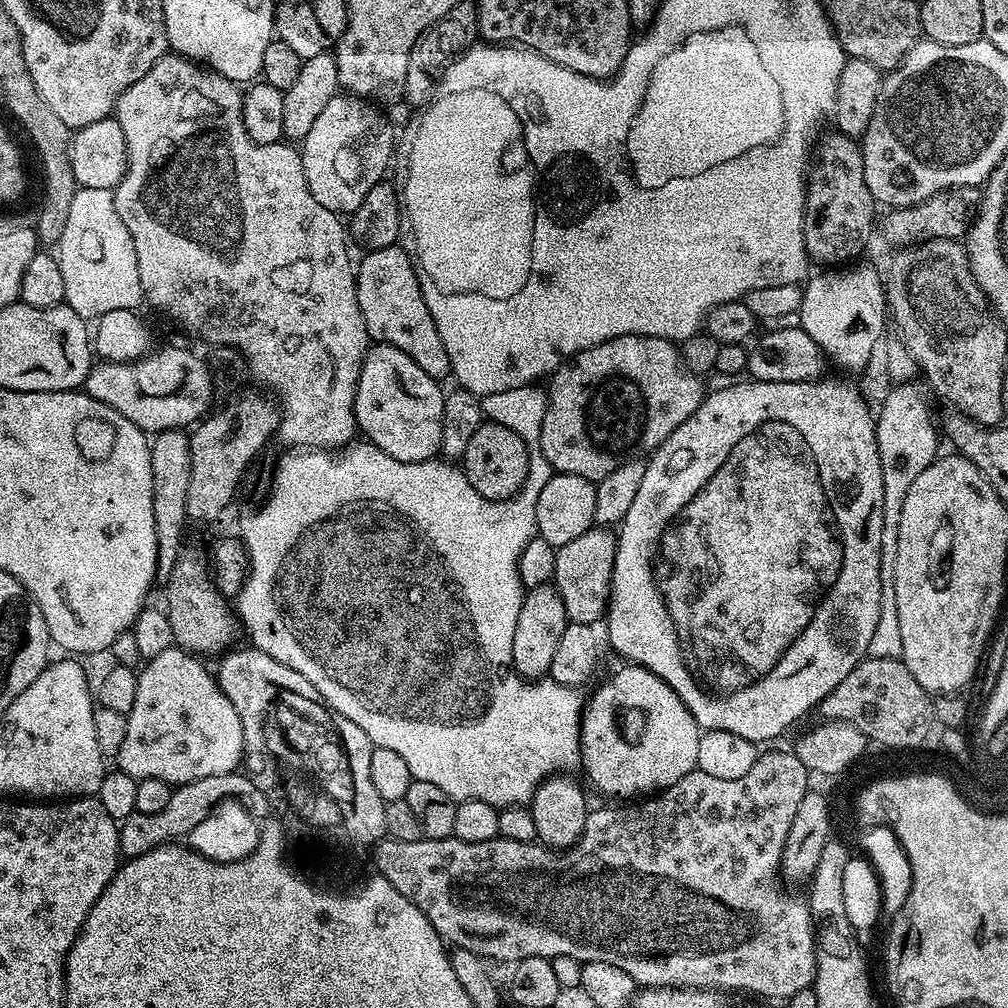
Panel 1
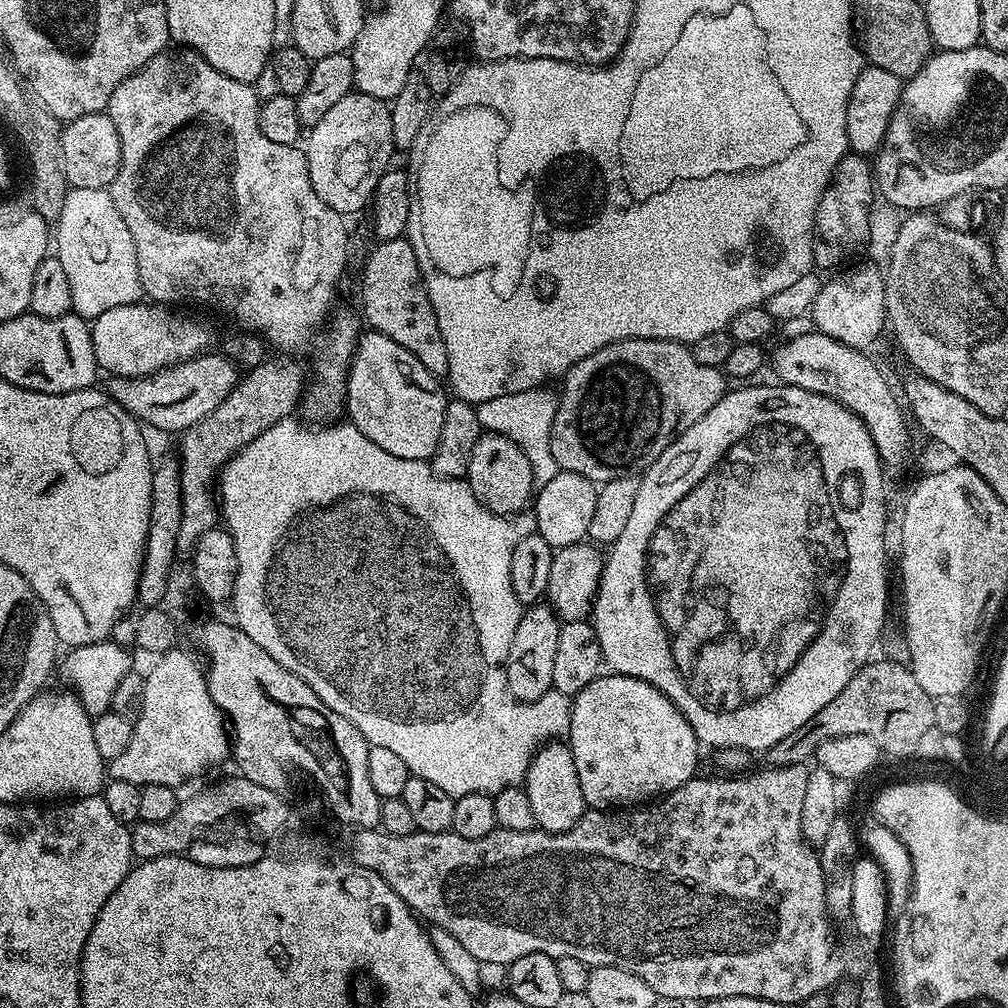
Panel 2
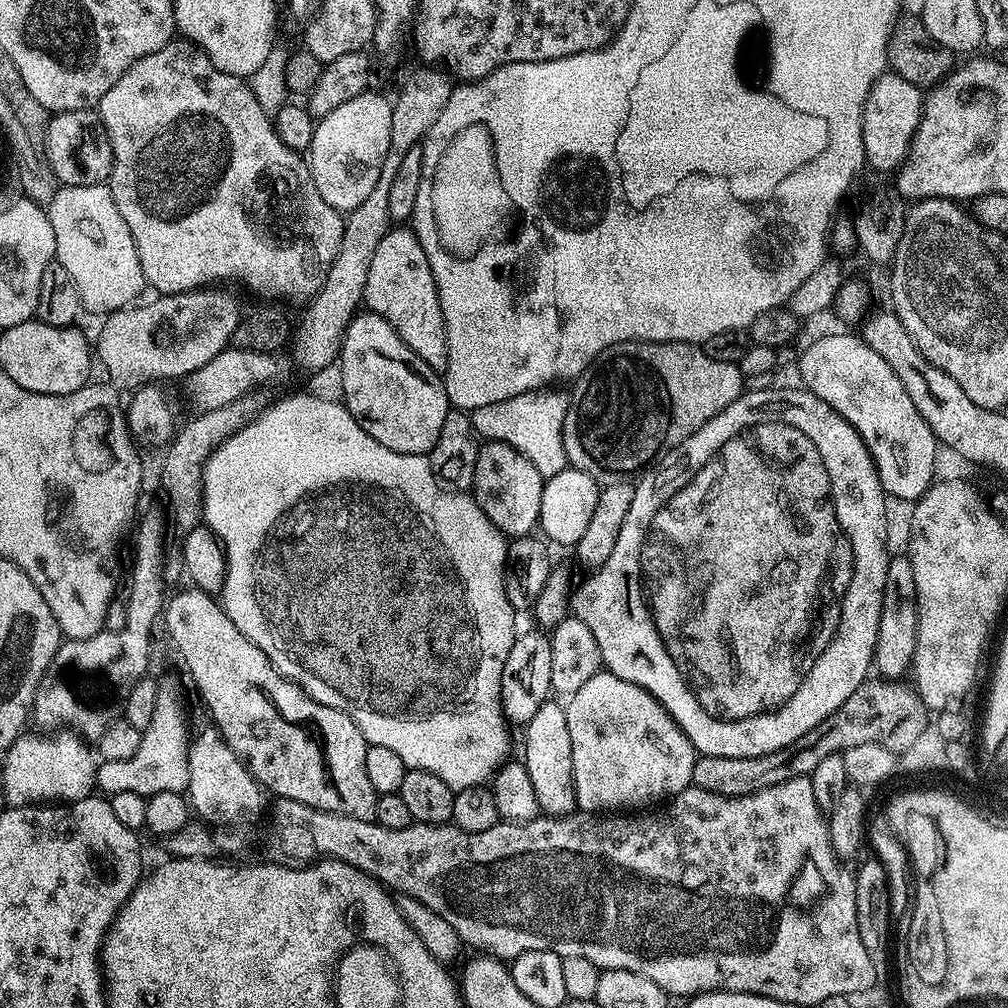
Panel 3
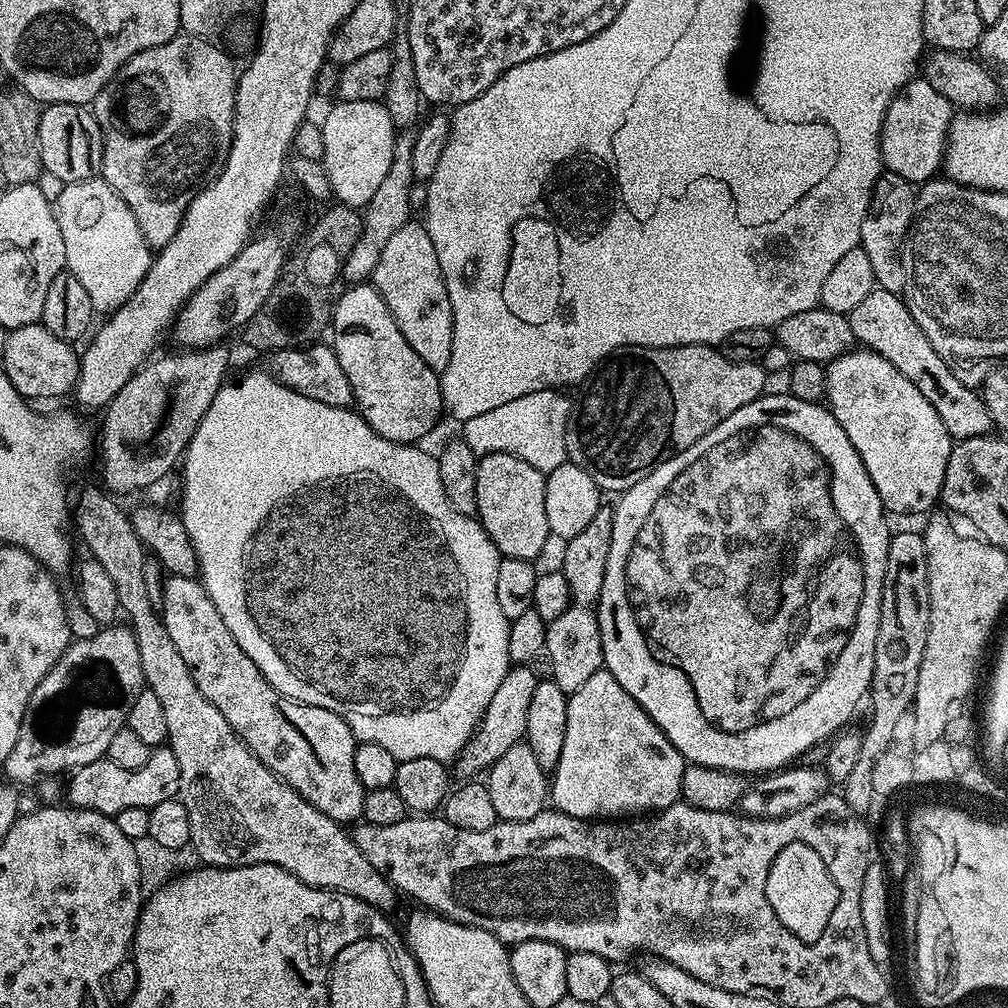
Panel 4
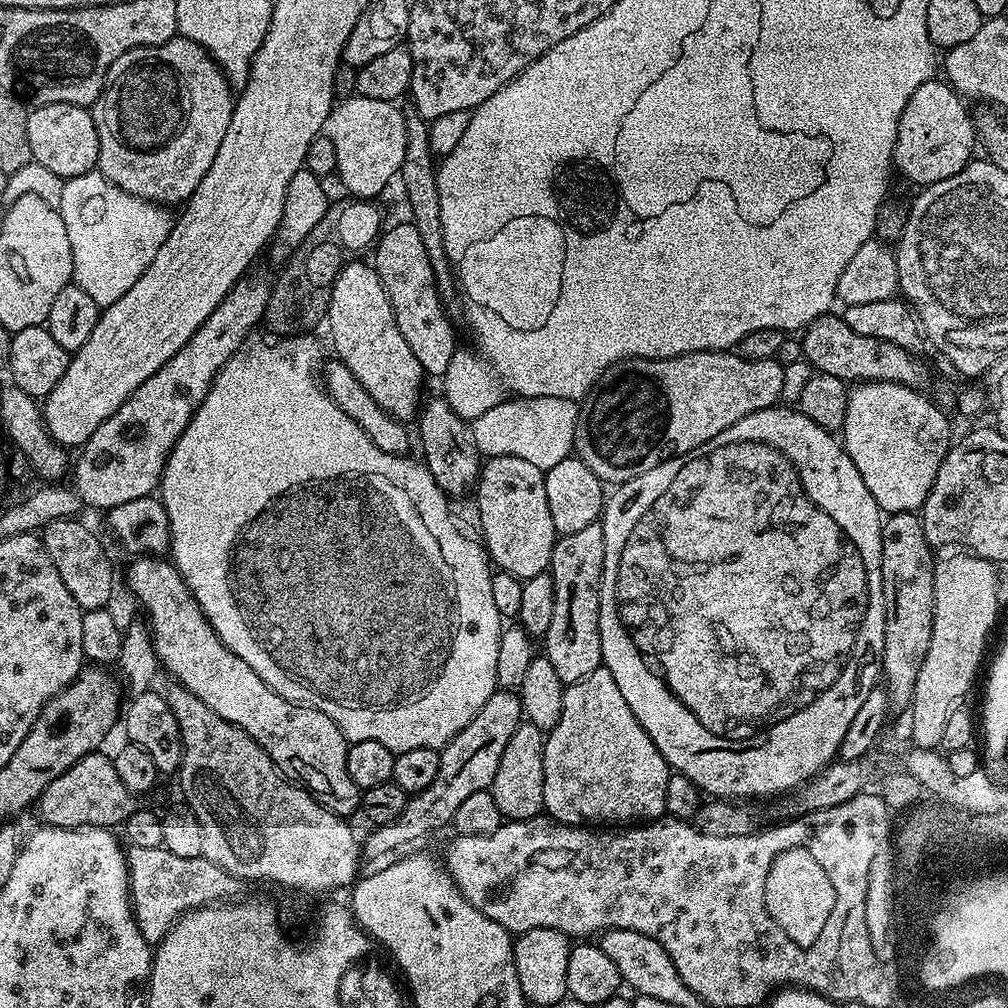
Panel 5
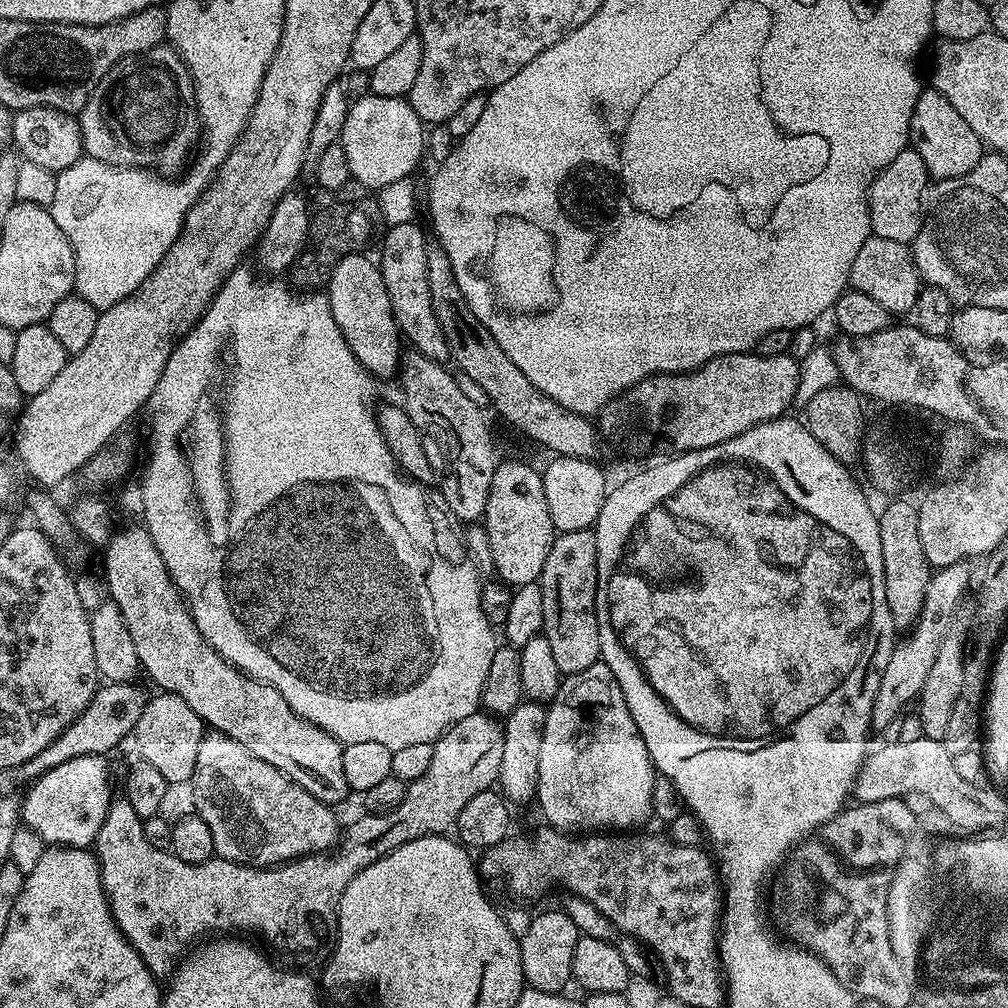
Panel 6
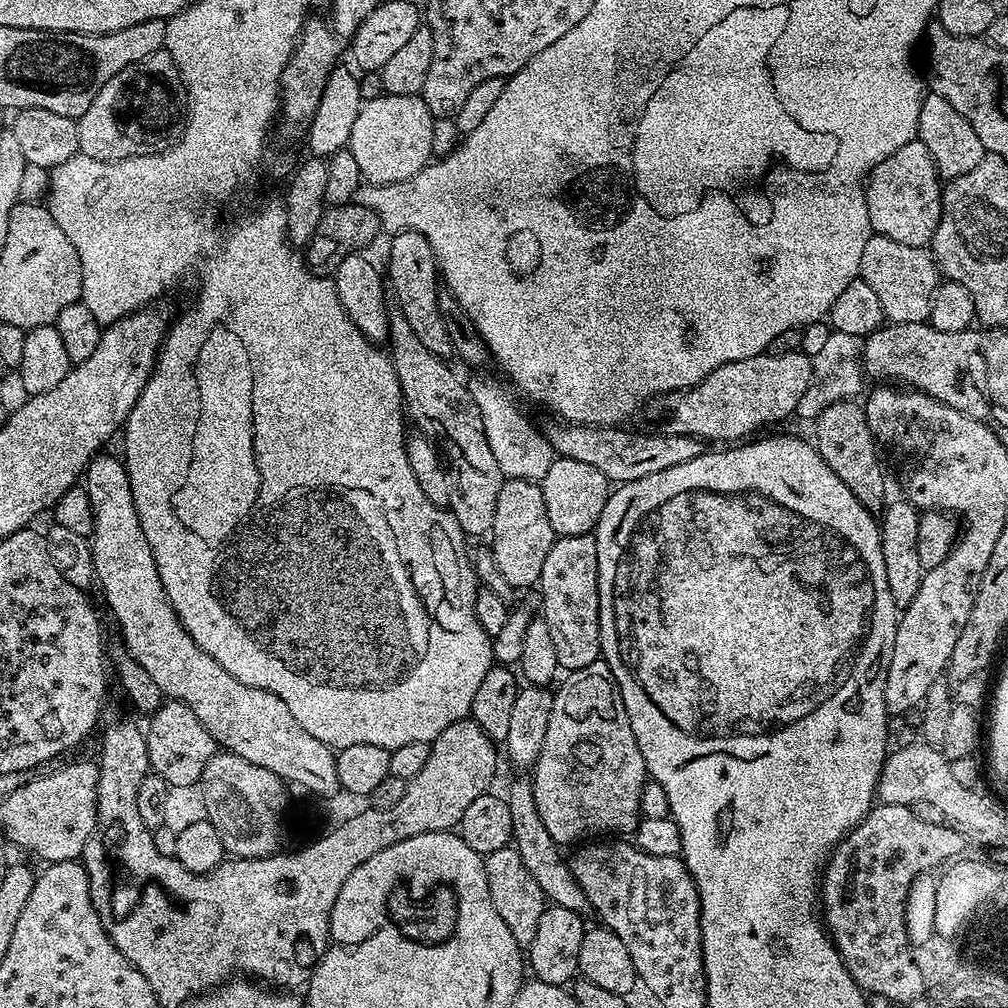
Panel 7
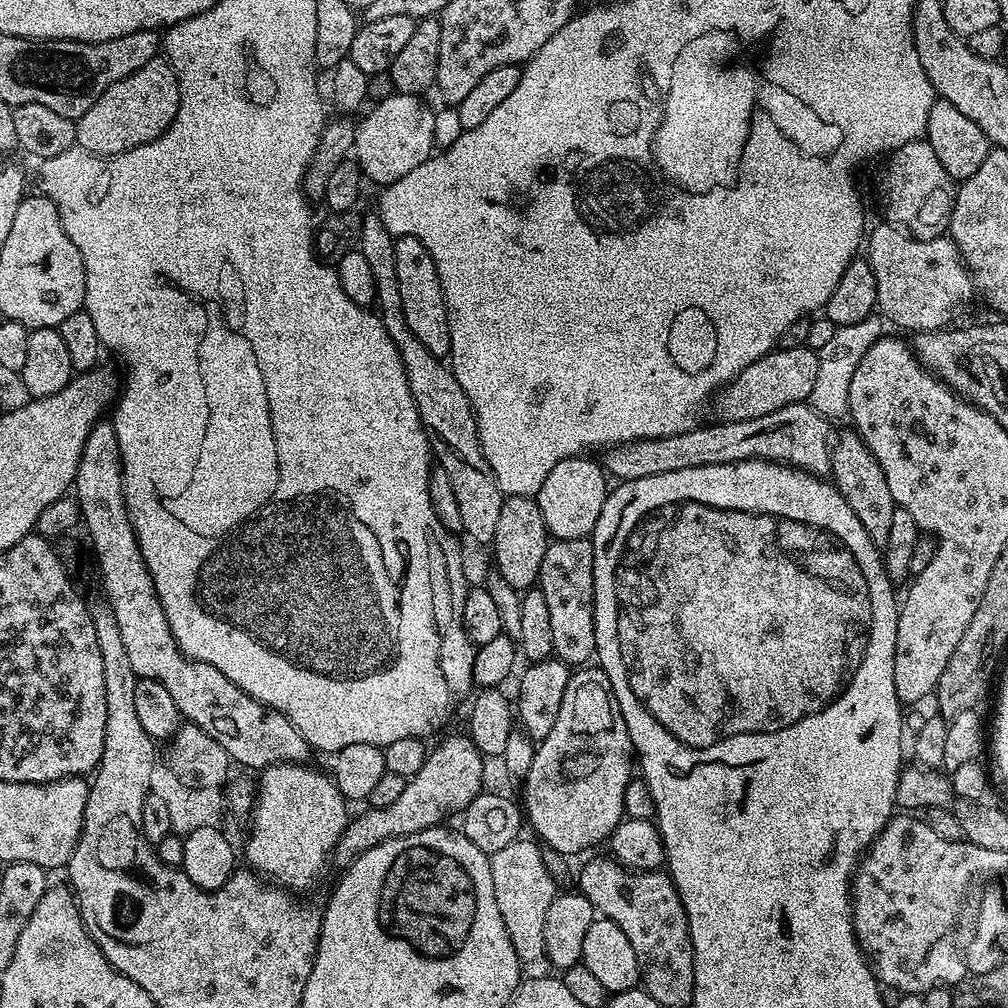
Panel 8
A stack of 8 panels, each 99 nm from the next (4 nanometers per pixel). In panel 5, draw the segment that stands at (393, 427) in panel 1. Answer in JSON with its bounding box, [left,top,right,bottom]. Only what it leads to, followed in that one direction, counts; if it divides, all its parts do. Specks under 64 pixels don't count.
[326,258,426,421]

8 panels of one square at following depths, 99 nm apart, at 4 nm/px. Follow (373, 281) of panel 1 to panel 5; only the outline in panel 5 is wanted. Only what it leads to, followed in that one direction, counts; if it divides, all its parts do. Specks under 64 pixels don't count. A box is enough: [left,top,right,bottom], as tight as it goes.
[374,222,458,377]

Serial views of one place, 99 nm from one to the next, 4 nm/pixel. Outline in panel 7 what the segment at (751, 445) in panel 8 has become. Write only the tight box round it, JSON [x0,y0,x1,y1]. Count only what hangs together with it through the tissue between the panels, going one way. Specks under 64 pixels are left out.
[546,422,706,484]

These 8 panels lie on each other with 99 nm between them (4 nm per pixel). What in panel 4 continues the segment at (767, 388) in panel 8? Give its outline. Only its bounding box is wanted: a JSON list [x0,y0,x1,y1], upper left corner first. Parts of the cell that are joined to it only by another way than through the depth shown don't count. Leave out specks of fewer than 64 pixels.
[564,344,765,494]

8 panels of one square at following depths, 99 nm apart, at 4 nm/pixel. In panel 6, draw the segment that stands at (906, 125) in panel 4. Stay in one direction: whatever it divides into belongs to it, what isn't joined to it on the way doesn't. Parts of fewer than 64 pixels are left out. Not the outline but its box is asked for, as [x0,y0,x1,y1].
[908,86,986,181]

